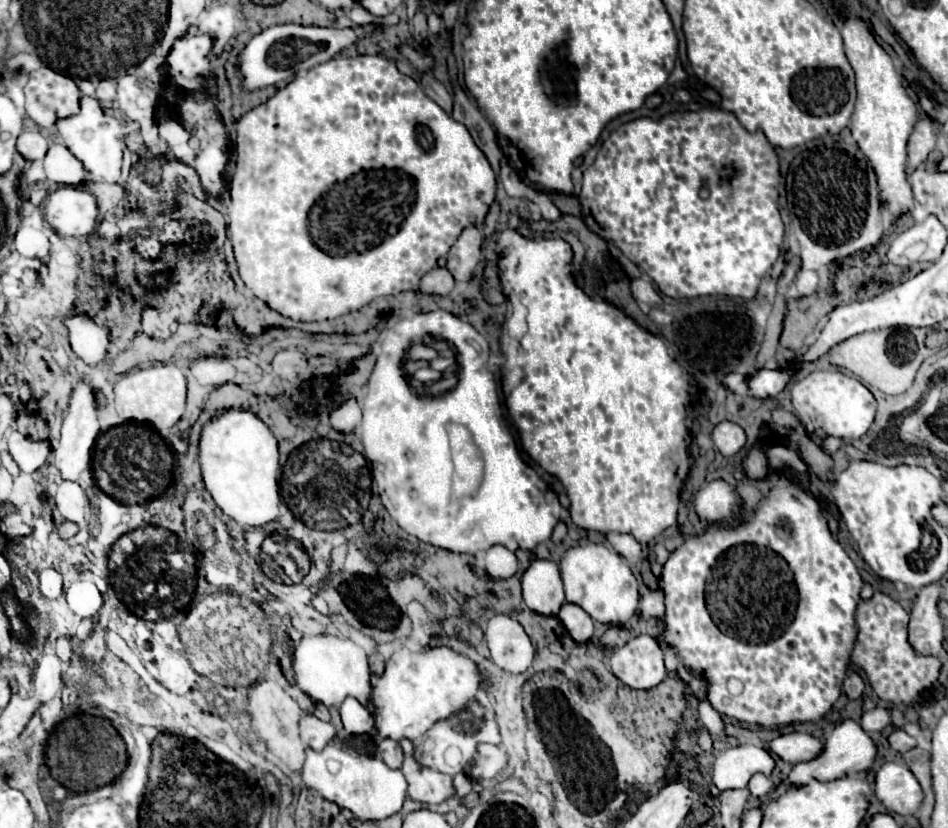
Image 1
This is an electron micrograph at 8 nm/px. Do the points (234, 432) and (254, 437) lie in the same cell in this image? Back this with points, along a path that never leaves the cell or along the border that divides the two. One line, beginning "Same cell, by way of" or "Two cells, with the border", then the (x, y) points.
Same cell, by way of (244, 437)

